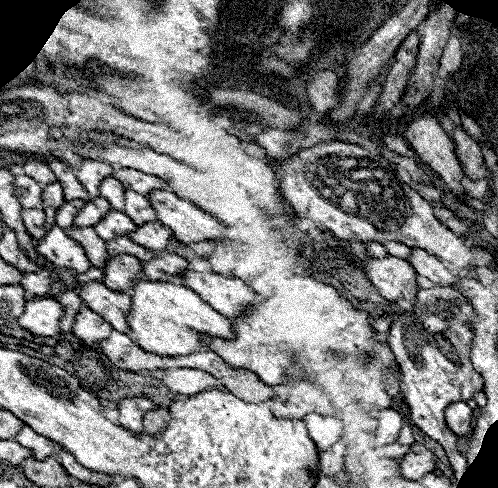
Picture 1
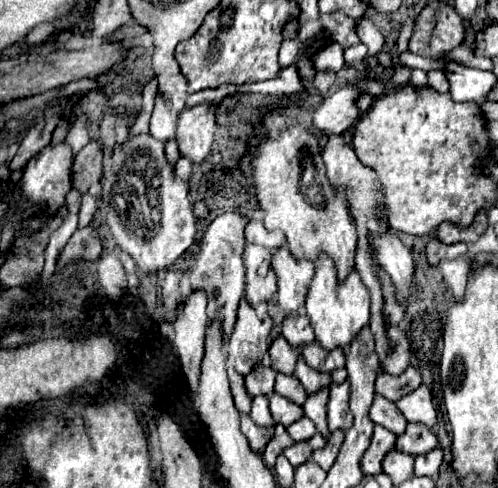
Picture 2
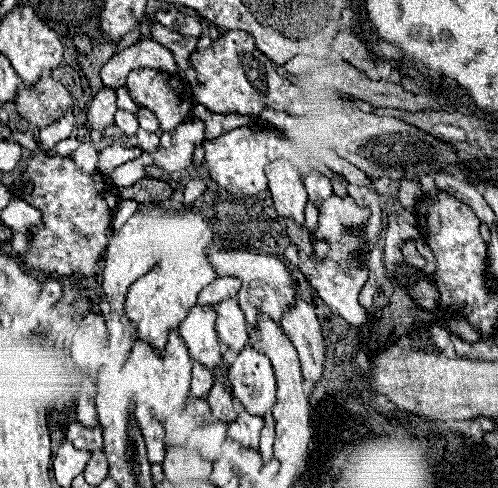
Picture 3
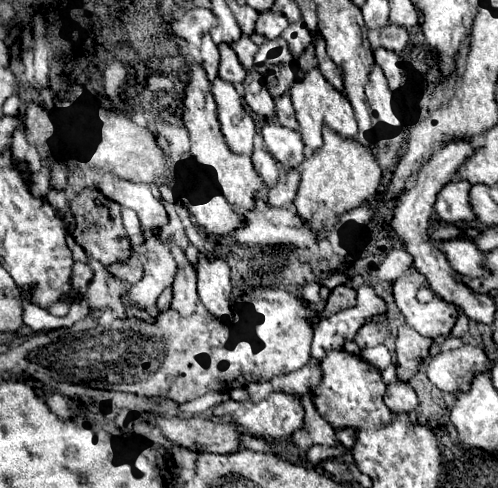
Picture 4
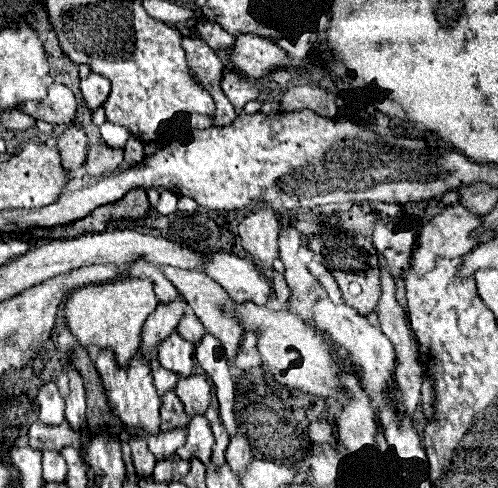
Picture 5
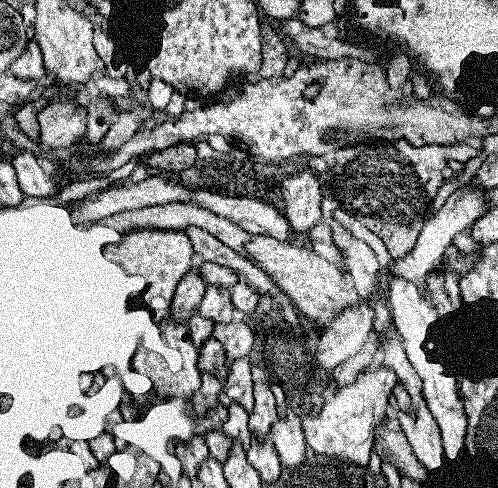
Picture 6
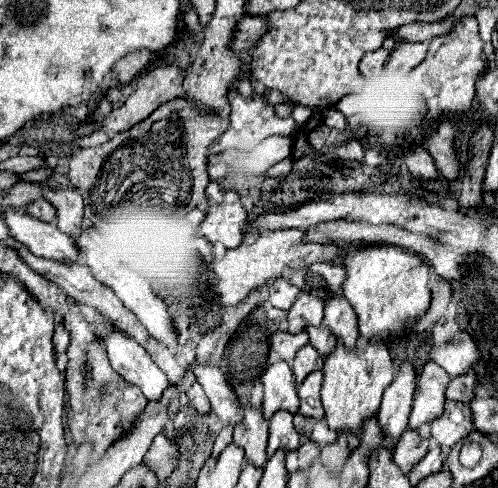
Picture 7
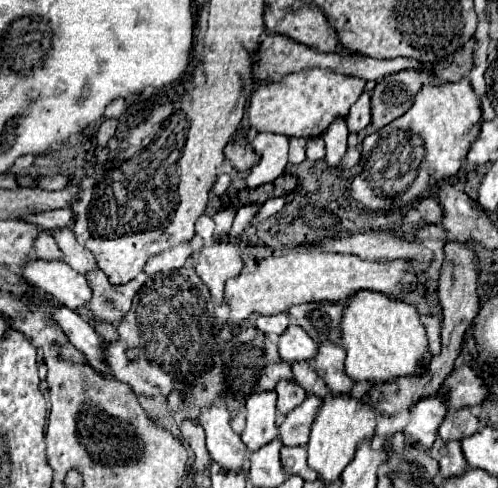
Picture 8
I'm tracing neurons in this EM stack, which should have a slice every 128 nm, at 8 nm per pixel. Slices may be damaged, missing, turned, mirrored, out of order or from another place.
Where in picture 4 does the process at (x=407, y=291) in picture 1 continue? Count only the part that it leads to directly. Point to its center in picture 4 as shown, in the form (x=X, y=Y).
(x=214, y=283)

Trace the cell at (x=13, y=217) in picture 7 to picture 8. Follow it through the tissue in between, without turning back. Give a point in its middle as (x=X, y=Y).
(x=57, y=279)

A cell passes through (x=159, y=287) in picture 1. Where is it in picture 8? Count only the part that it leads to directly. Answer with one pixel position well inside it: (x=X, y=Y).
(x=342, y=422)

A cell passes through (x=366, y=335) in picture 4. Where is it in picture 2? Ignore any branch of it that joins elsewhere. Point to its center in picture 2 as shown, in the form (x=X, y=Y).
(x=324, y=81)

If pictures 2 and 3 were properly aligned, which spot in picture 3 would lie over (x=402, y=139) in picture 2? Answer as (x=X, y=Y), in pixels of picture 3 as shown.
(x=81, y=195)

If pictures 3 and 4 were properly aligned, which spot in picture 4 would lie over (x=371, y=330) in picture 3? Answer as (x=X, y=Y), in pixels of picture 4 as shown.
(x=119, y=181)

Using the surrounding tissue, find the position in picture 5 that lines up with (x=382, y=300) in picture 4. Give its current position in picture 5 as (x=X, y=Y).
(x=100, y=175)

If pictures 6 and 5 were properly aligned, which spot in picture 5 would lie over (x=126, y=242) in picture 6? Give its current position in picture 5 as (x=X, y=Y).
(x=83, y=297)

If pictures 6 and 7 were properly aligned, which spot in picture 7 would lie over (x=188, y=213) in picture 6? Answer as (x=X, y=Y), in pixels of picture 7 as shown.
(x=330, y=218)

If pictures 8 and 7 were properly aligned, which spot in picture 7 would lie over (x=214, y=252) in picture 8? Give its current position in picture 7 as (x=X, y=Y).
(x=227, y=222)

